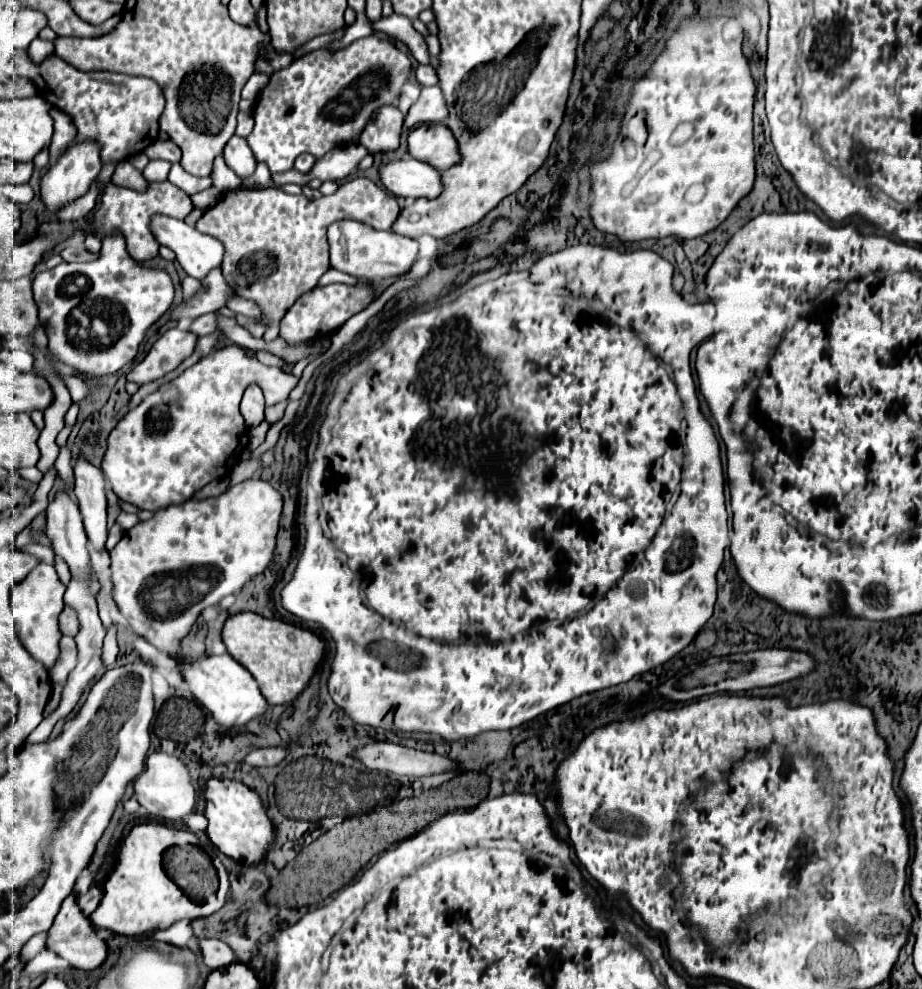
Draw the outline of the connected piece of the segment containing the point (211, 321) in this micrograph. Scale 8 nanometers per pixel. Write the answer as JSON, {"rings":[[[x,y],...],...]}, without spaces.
{"rings":[[[205,314],[205,316],[199,316],[195,318],[195,322],[191,324],[189,328],[191,332],[195,332],[197,336],[205,336],[205,334],[211,334],[217,330],[217,316],[215,314]]]}

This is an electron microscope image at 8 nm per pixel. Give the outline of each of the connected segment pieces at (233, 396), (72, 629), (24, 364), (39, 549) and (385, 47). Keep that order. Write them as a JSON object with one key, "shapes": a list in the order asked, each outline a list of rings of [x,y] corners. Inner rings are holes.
{"shapes":[[[[235,344],[223,346],[223,348],[219,348],[215,354],[201,358],[195,366],[187,368],[187,370],[185,370],[181,376],[177,376],[175,380],[163,384],[157,392],[149,394],[137,408],[129,410],[129,412],[125,414],[125,418],[123,418],[123,420],[117,424],[117,428],[109,434],[109,448],[107,448],[105,460],[103,460],[105,478],[109,480],[113,492],[115,492],[123,502],[131,502],[131,504],[135,504],[135,506],[139,506],[139,508],[143,508],[143,510],[153,510],[153,512],[157,512],[157,510],[163,510],[163,508],[167,508],[167,506],[171,506],[171,504],[181,504],[181,502],[189,500],[199,488],[203,488],[205,484],[209,484],[209,482],[213,482],[213,480],[217,480],[217,478],[227,476],[227,474],[233,470],[233,466],[235,466],[239,460],[238,457],[248,447],[247,435],[249,431],[245,425],[243,416],[241,416],[241,412],[239,412],[239,402],[241,402],[243,392],[237,392],[237,388],[245,388],[245,384],[243,384],[245,366],[247,366],[245,362],[247,362],[247,350],[243,350],[241,346],[235,346]],[[151,410],[155,410],[155,430],[151,428]]],[[[65,606],[65,610],[59,616],[59,624],[61,624],[61,632],[67,636],[75,636],[79,632],[79,620],[77,620],[77,612],[71,606]]],[[[15,350],[11,352],[11,364],[21,372],[29,372],[33,368],[33,356],[25,350]]],[[[31,544],[31,546],[23,548],[23,550],[29,552],[29,554],[33,554],[33,556],[37,556],[37,558],[41,558],[47,564],[55,564],[55,554],[45,544]]],[[[377,32],[359,38],[341,50],[319,48],[305,56],[295,58],[287,68],[275,72],[269,78],[269,84],[259,94],[255,116],[253,116],[255,128],[247,138],[257,162],[265,162],[271,172],[285,172],[293,168],[295,158],[303,152],[321,158],[329,150],[341,144],[355,142],[365,130],[365,124],[371,120],[375,110],[397,102],[403,84],[409,80],[411,72],[413,72],[413,64],[407,52],[397,48],[389,38],[379,36]]]]}

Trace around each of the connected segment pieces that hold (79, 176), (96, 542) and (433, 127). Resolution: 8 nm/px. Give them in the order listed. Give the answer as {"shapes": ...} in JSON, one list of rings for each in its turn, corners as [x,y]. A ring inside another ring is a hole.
{"shapes":[[[[85,140],[79,144],[73,144],[71,148],[67,148],[67,152],[53,164],[53,168],[49,168],[49,172],[43,176],[41,180],[41,200],[45,202],[45,206],[55,212],[61,206],[65,206],[67,202],[83,196],[89,188],[89,184],[93,182],[93,178],[97,178],[97,174],[103,168],[103,160],[101,160],[101,144],[97,140]]],[[[77,458],[75,462],[75,496],[83,516],[85,532],[97,552],[105,550],[107,542],[107,500],[105,500],[105,478],[99,468]]],[[[421,124],[409,134],[409,154],[437,170],[449,170],[461,162],[459,144],[445,124]]]]}

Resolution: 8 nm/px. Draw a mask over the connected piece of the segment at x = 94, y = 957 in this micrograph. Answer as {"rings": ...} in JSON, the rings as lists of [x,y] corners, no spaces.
{"rings":[[[73,890],[69,894],[69,898],[63,900],[61,904],[61,910],[49,930],[49,940],[47,940],[47,948],[51,948],[53,952],[57,952],[61,958],[69,960],[75,968],[81,968],[81,970],[95,970],[99,968],[107,956],[109,956],[109,946],[105,940],[101,940],[97,936],[97,930],[95,926],[91,924],[89,916],[81,910],[79,902],[77,902],[77,892]]]}

